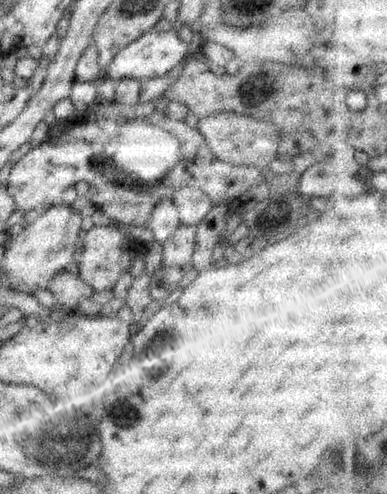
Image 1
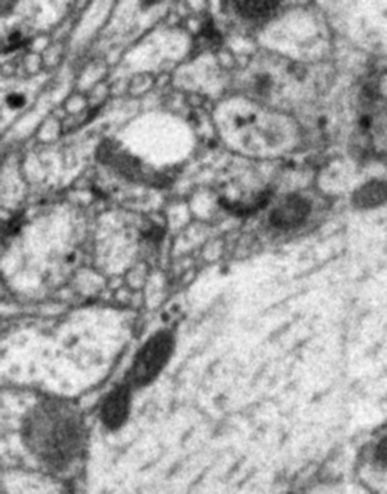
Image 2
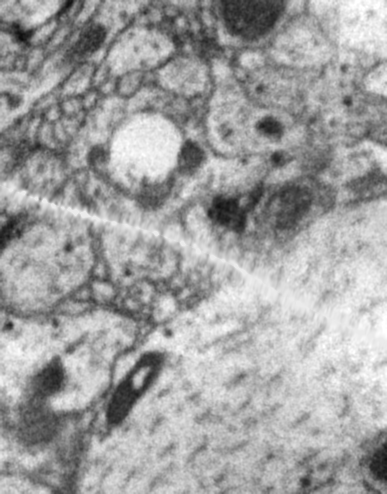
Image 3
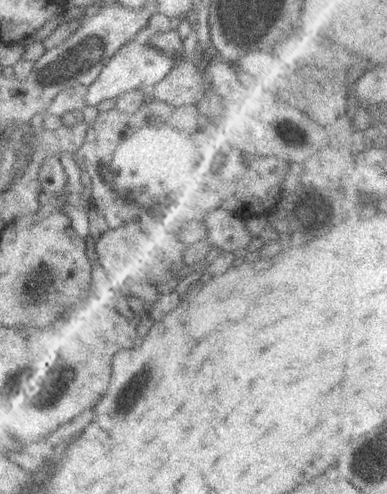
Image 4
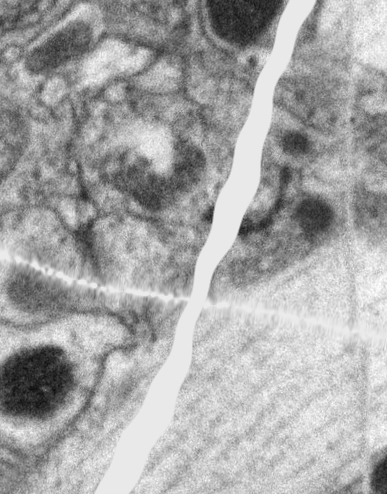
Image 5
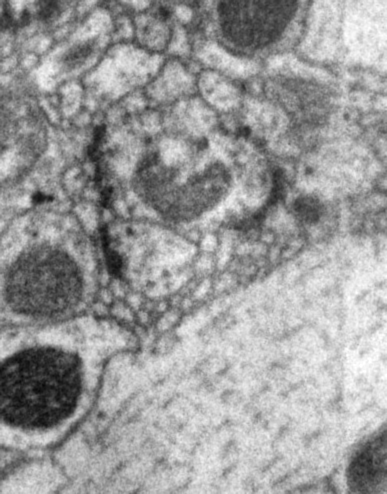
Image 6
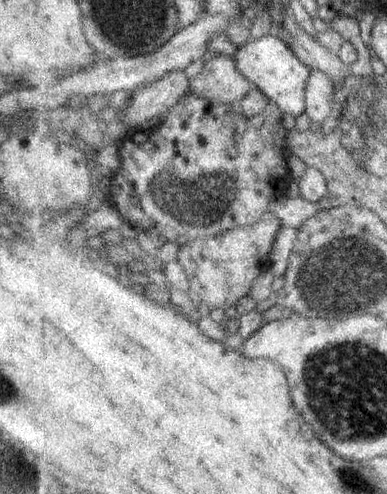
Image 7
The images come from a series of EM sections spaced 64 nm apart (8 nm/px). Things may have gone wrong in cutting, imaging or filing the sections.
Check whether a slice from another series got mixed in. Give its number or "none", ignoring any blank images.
none

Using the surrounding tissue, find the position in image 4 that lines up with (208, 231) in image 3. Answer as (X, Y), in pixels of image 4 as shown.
(226, 224)

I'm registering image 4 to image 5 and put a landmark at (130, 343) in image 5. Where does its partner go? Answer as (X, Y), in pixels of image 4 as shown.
(137, 343)

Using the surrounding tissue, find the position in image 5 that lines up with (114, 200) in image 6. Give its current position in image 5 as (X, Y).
(96, 194)

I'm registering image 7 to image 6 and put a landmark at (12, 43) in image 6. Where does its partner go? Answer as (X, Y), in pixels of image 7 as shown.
(364, 40)

